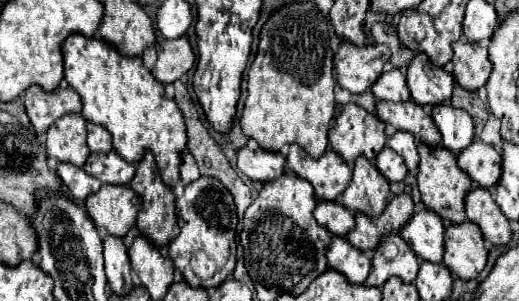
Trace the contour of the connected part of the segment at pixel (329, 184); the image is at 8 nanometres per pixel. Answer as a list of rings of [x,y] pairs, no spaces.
[[[290,145],[286,165],[294,171],[294,175],[310,181],[320,201],[338,201],[352,179],[350,165],[344,163],[340,155],[334,155],[332,149],[328,149],[320,159],[314,159],[304,153],[300,145]]]

